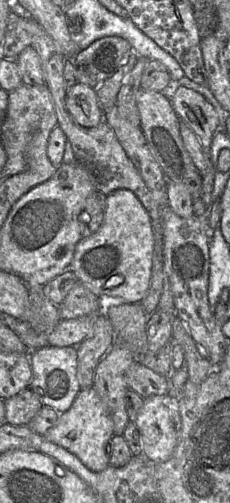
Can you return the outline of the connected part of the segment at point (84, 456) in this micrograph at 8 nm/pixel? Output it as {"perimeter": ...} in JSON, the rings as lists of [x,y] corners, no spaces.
{"perimeter":[[[93,387],[81,390],[71,407],[60,414],[57,423],[43,436],[77,456],[90,471],[101,472],[109,466],[106,445],[114,436],[113,423]]]}

